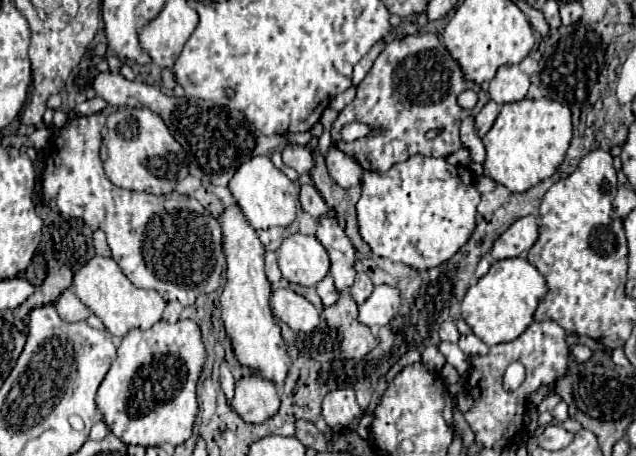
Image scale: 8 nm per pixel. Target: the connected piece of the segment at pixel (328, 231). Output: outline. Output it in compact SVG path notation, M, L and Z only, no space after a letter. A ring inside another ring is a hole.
M323 215L317 223L315 237L329 253L329 259L331 259L329 275L333 277L335 287L339 291L343 291L345 287L351 287L353 279L355 279L355 269L353 269L355 247L349 241L349 237L345 235L343 227L337 223L335 217Z

